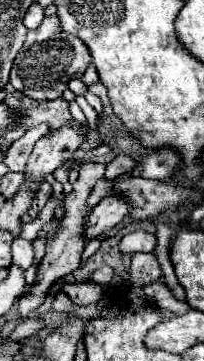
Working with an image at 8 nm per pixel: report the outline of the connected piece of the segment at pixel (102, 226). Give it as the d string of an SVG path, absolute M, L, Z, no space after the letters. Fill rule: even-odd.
M106 197L88 213L88 219L84 223L84 239L96 239L102 237L106 231L110 231L114 225L118 225L126 215L130 213L130 205L122 201L120 197Z

